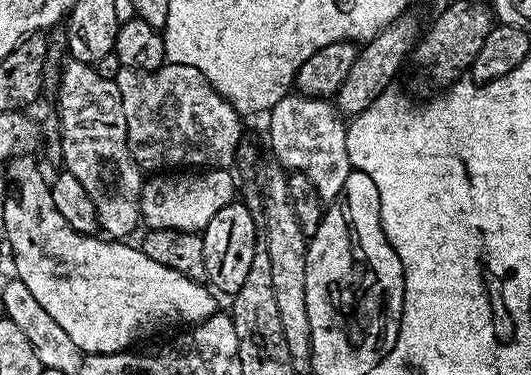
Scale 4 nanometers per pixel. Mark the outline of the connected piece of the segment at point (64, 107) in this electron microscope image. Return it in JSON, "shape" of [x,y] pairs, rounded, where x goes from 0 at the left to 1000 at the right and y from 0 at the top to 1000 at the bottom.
{"shape":[[[126,157],[105,205],[105,221],[109,221],[105,317],[109,349],[117,355],[115,435],[122,456],[139,467],[143,485],[151,485],[151,496],[158,496],[166,528],[173,528],[181,549],[186,611],[207,635],[245,635],[252,605],[262,605],[267,584],[264,517],[271,488],[271,459],[245,408],[234,315],[234,272],[226,261],[220,211],[196,208],[175,171]]]}

